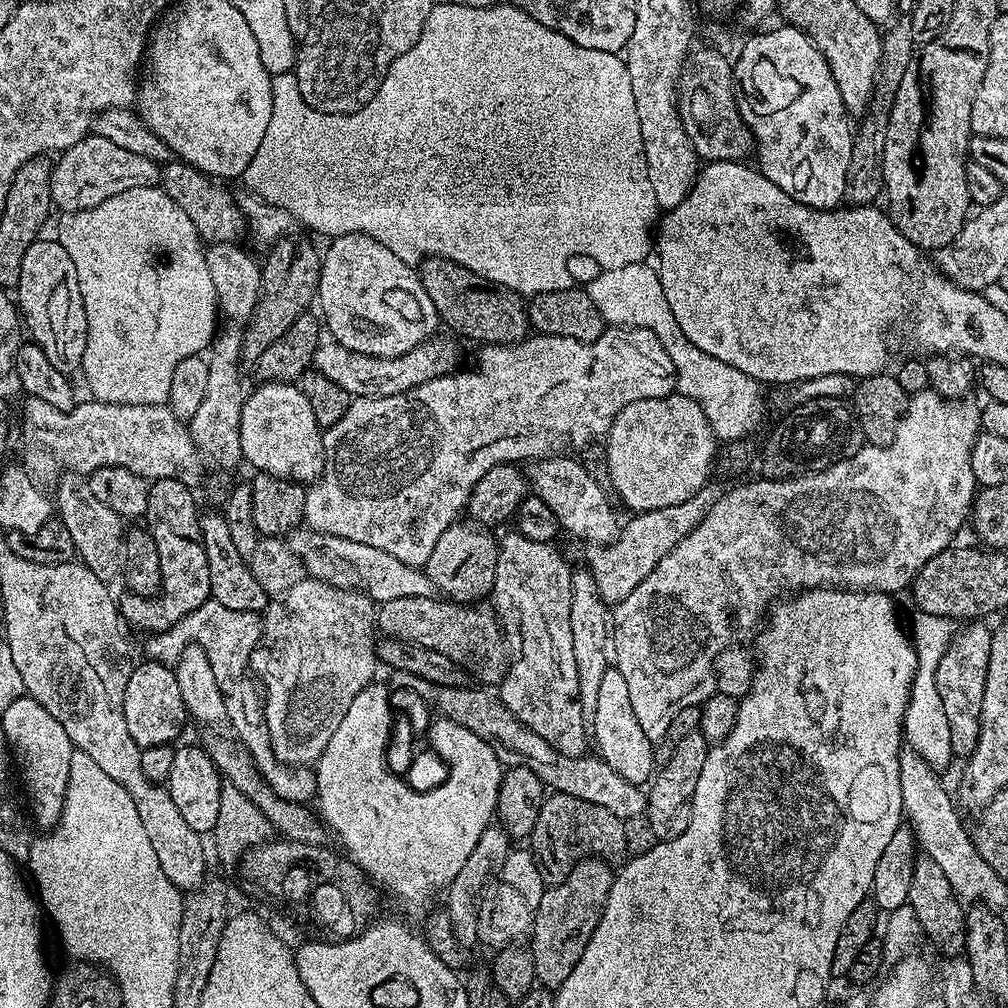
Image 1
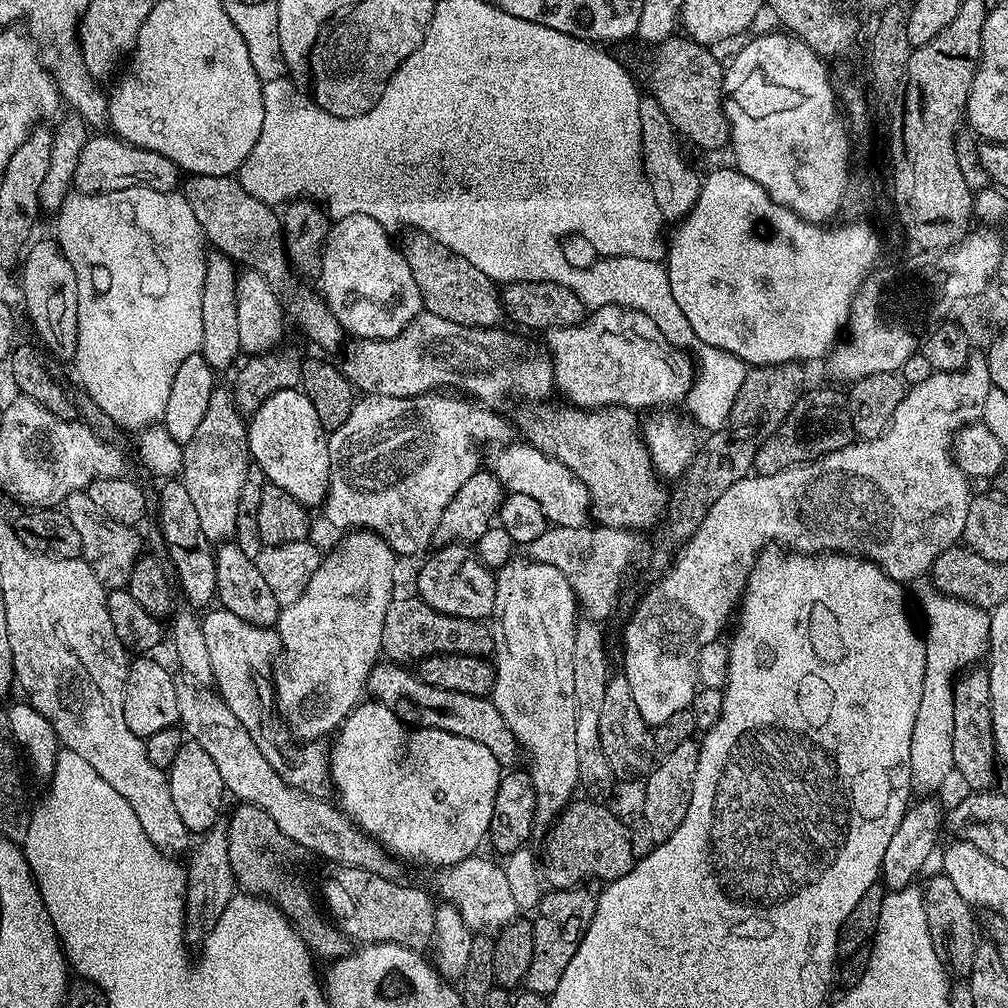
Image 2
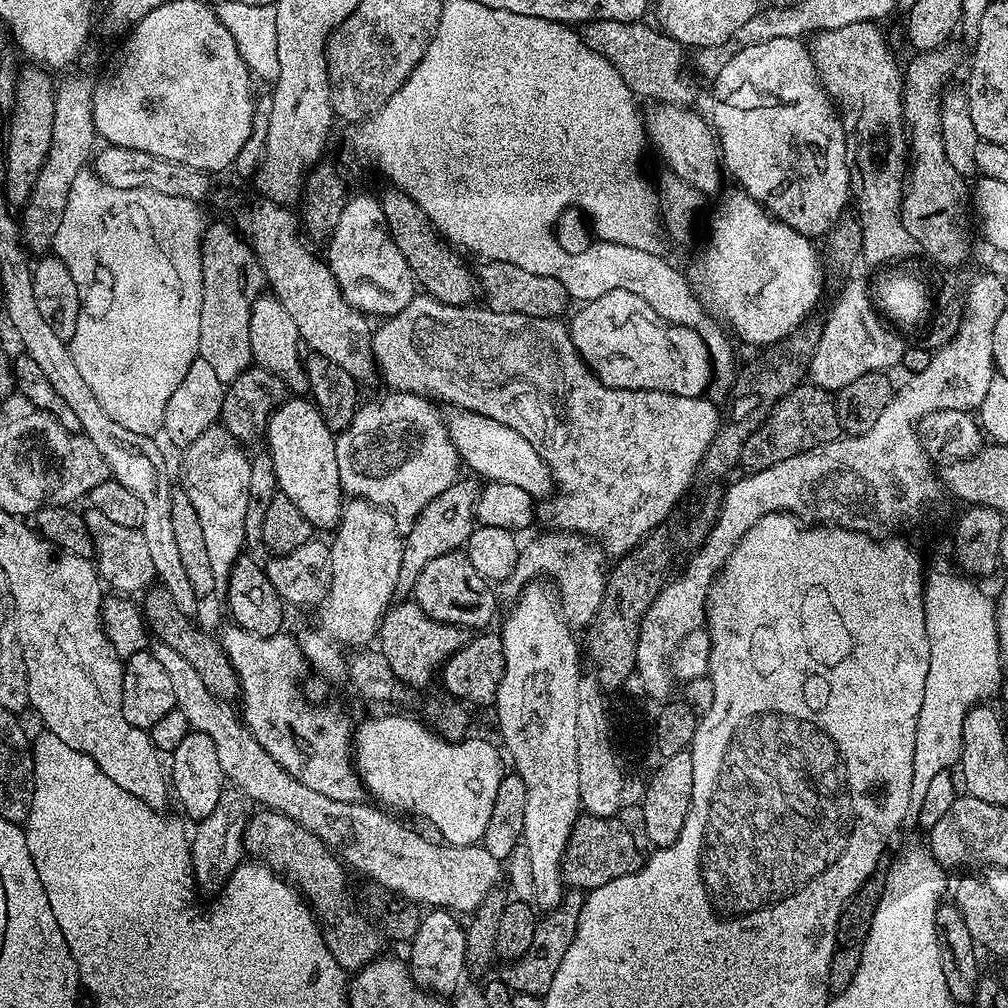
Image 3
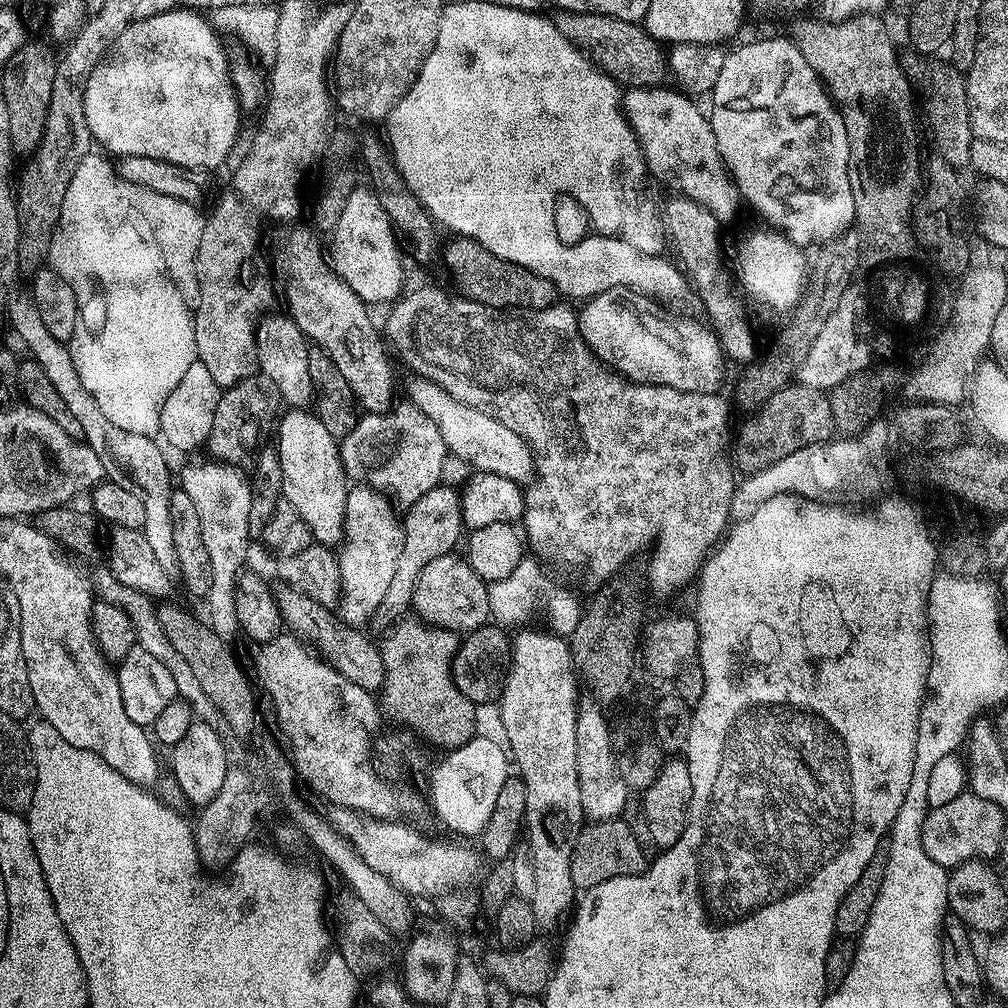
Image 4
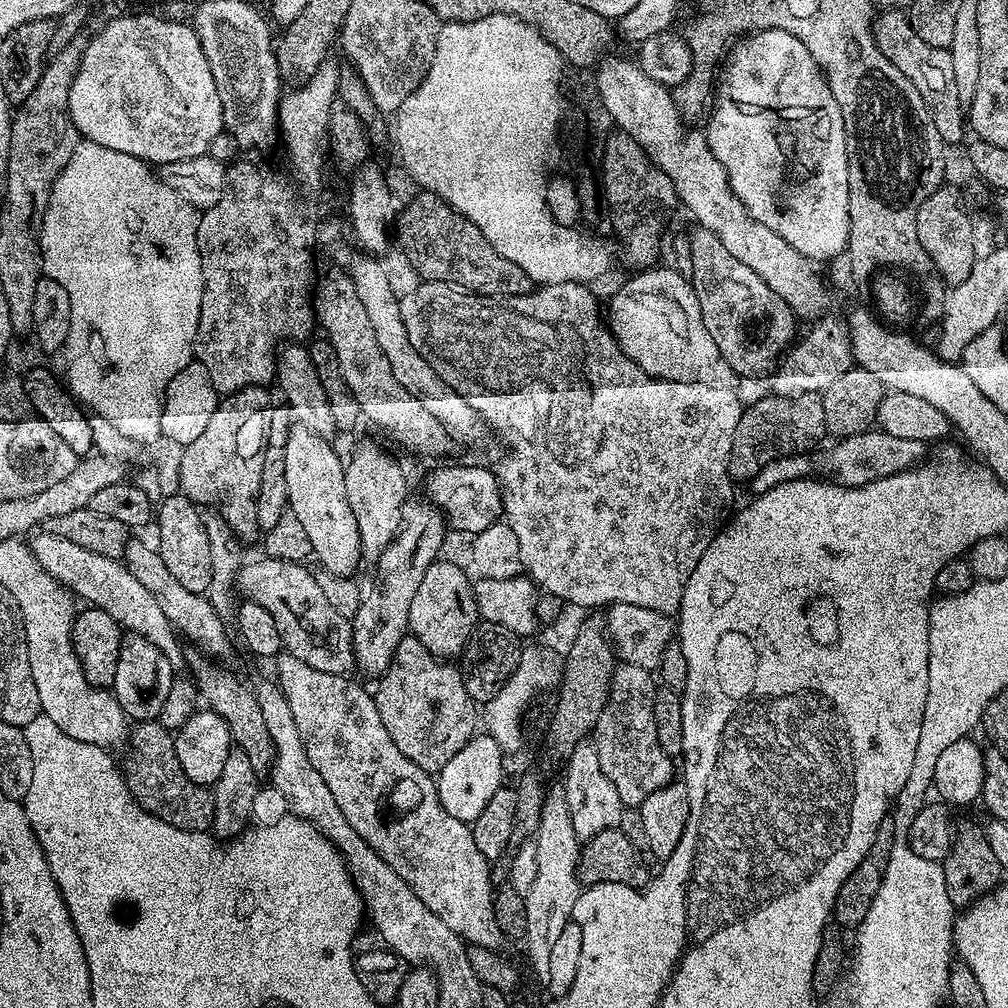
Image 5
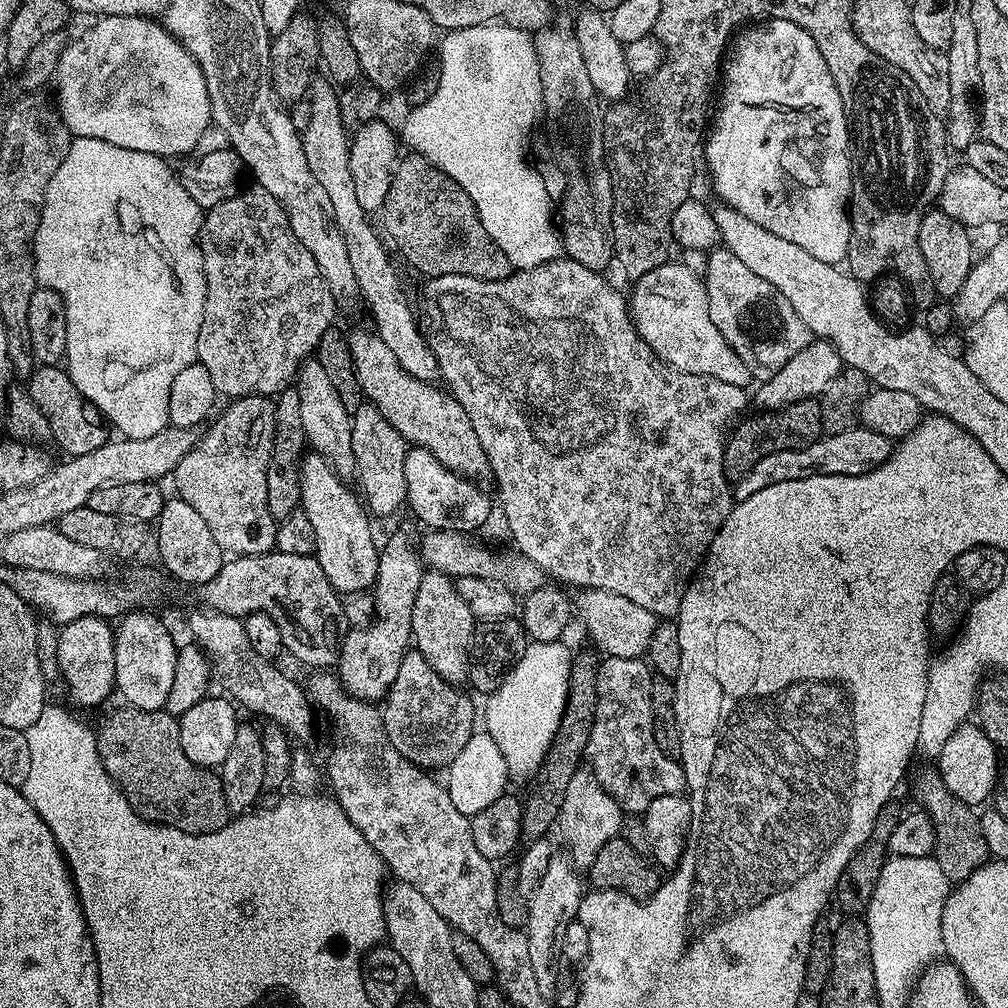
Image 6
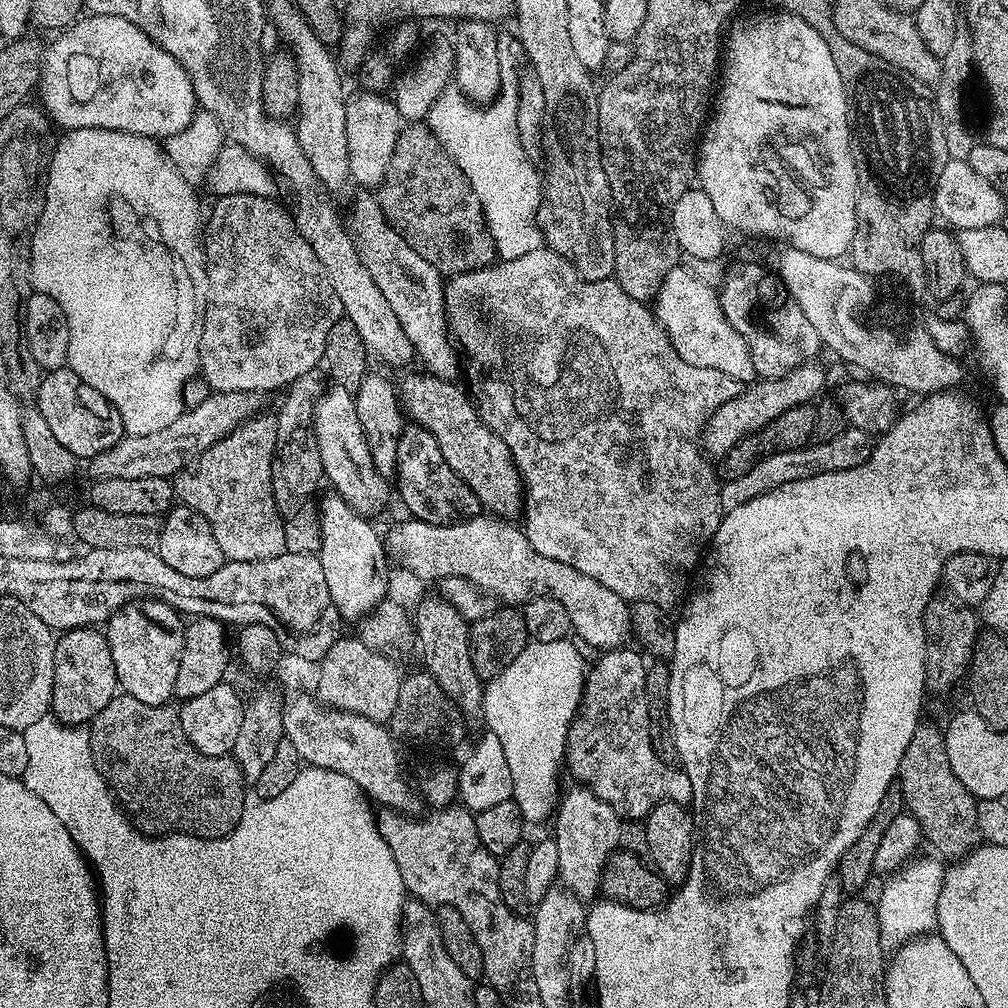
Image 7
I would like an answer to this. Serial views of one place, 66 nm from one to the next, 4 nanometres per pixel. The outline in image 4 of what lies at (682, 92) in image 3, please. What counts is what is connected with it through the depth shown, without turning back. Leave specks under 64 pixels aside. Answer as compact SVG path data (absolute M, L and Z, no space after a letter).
M560 10L555 15L554 23L559 32L576 45L600 71L625 84L656 86L663 81L660 80L664 76L661 45L639 23L593 12Z

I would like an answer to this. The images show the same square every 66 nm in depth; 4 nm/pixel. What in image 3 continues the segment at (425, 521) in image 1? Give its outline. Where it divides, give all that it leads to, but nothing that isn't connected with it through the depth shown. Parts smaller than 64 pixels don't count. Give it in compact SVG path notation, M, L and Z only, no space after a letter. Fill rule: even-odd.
M612 290L597 300L589 300L570 320L572 341L581 360L596 376L611 388L625 388L639 392L669 392L675 396L704 396L712 383L712 358L703 335L694 328L665 324L655 312L646 310L642 298L626 290ZM392 392L385 400L374 404L357 407L354 422L346 431L336 436L336 453L338 454L338 478L345 497L367 500L384 508L396 520L397 528L411 529L421 512L438 494L442 494L455 484L462 461L455 450L454 442L448 433L445 417L440 417L438 409L427 404L423 395L411 392Z

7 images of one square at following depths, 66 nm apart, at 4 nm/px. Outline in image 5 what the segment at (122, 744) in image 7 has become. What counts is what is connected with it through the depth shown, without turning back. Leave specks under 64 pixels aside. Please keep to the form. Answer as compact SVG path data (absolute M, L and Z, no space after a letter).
M141 720L126 740L128 757L122 760L122 775L135 800L150 813L178 826L178 830L208 832L214 818L214 795L205 785L190 782L176 757L176 741L169 729L156 720Z

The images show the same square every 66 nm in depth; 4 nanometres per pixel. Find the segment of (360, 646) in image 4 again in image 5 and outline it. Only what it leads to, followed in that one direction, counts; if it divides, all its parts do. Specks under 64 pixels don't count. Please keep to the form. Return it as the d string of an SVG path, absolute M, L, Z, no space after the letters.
M259 559L253 564L245 563L236 576L235 587L241 592L241 597L262 606L274 617L284 648L294 658L326 674L343 676L351 673L356 668L356 656L352 652L352 625L348 618L330 606L317 573L312 573L304 562L295 564L289 560Z

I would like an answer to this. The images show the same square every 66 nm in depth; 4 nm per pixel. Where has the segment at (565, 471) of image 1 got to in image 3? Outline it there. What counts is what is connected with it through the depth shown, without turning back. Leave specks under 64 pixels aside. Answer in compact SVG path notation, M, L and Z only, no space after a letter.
M459 409L452 416L449 415L446 423L451 441L454 442L463 465L476 472L477 474L474 474L477 477L482 476L484 478L481 479L491 483L506 482L507 485L519 486L533 498L540 498L553 489L551 472L530 442L527 442L518 431L496 419L486 418L477 412L464 409Z

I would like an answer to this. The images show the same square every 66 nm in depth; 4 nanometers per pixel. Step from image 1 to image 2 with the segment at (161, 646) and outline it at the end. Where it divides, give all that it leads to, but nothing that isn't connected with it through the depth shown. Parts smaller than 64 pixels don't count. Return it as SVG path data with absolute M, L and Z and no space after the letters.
M219 606L203 613L201 626L209 650L210 666L213 667L215 687L226 706L234 710L234 718L246 726L258 750L266 754L270 766L274 766L287 784L311 796L327 797L327 792L331 793L334 788L329 749L323 748L320 742L293 742L289 729L274 711L273 664L282 652L280 635L275 627L254 626Z

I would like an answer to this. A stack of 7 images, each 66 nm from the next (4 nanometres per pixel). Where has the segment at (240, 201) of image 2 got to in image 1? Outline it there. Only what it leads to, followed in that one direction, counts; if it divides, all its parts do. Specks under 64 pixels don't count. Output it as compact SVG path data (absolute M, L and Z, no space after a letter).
M179 158L167 161L160 169L159 187L163 188L170 198L174 198L174 202L178 202L180 209L190 217L190 222L198 230L201 241L230 244L239 241L239 236L243 233L245 235L246 221L240 212L237 197L232 197L220 184L223 183L214 182L213 177L204 175Z

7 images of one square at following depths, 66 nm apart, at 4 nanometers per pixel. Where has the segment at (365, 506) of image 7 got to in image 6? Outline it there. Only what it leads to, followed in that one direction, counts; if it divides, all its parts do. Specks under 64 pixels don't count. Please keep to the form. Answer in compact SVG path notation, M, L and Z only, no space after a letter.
M309 358L300 365L294 381L300 403L300 421L304 427L304 439L311 451L317 452L337 472L340 477L348 478L355 473L356 459L352 449L352 417L346 410L334 382L326 375L326 370L315 360Z

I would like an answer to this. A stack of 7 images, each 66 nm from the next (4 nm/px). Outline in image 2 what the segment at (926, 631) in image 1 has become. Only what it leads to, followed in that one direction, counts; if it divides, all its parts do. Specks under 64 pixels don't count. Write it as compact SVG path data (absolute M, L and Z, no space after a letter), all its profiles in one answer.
M928 586L921 594L920 604L924 607L924 620L928 623L928 636L923 637L926 674L910 738L910 770L913 789L920 794L932 794L954 772L952 690L961 673L971 669L979 661L976 659L987 653L989 617L985 609L977 608L975 604L968 604L964 600L956 600L953 596L945 596L932 586Z

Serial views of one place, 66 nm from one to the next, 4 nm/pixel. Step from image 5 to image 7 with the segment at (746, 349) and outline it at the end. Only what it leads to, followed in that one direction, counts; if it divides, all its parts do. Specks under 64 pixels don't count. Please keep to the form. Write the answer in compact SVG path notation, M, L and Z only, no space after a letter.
M736 264L728 272L724 280L724 289L721 287L718 292L720 310L726 322L738 332L742 342L750 350L750 358L754 358L754 370L761 380L773 380L790 374L798 366L815 361L819 352L822 352L822 345L818 338L818 330L810 326L806 314L802 314L802 306L794 302L792 295L785 290L780 277L775 271L763 268L760 264Z

